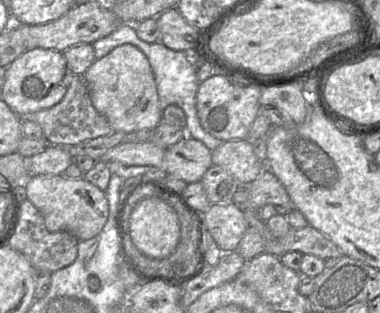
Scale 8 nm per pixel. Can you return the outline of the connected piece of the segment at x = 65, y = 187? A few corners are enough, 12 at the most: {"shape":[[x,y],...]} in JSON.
{"shape":[[29,176],[27,199],[51,232],[97,236],[105,191],[84,178]]}

